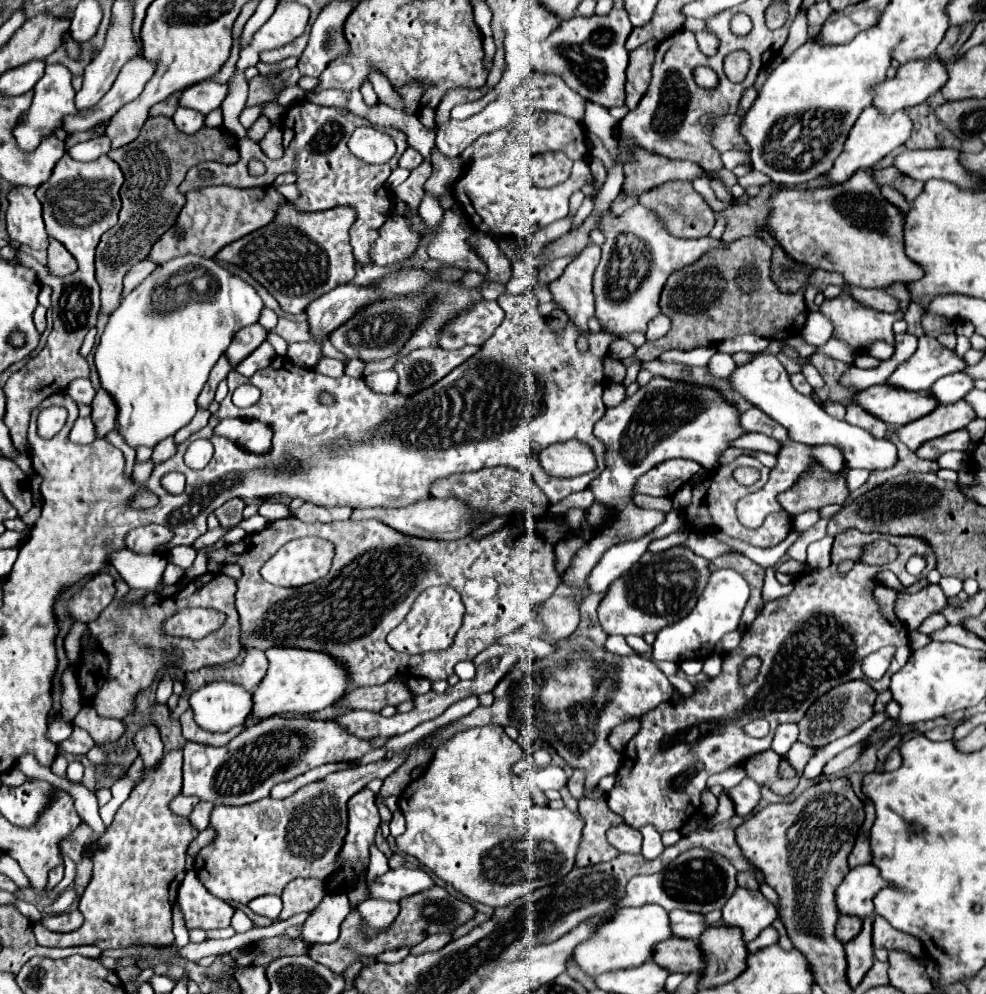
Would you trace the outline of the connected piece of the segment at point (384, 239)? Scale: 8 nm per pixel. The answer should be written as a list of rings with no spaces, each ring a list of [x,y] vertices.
[[[391,215],[380,228],[380,236],[372,246],[372,260],[378,266],[390,266],[410,256],[420,242],[420,236],[408,228],[402,216]]]

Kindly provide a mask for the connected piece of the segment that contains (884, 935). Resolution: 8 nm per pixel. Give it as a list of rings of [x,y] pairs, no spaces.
[[[874,916],[874,930],[872,930],[872,944],[874,948],[898,948],[898,950],[906,950],[918,958],[922,958],[924,946],[914,938],[908,936],[906,932],[900,932],[896,928],[892,928],[882,916]]]

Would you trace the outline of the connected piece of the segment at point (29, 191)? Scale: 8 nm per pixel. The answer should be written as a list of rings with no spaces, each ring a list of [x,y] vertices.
[[[16,186],[8,192],[6,230],[12,240],[22,240],[22,244],[34,250],[48,248],[48,234],[44,230],[42,206],[36,198],[36,188]]]

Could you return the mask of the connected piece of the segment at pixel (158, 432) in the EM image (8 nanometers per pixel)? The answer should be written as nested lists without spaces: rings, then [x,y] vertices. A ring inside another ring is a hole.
[[[186,254],[186,256],[180,256],[180,258],[172,258],[168,260],[166,264],[160,264],[140,286],[136,286],[124,300],[122,304],[110,314],[110,320],[104,328],[104,334],[100,336],[100,344],[96,348],[96,354],[94,354],[94,364],[96,364],[96,370],[98,370],[98,376],[100,376],[100,386],[112,396],[116,408],[120,410],[118,416],[116,416],[116,432],[124,438],[124,442],[138,450],[140,446],[148,446],[148,448],[154,448],[158,442],[162,442],[164,438],[168,436],[174,436],[182,426],[186,426],[194,414],[196,414],[196,398],[200,394],[200,390],[204,388],[206,380],[208,380],[208,374],[212,370],[212,366],[216,364],[216,360],[226,352],[228,344],[230,344],[230,338],[244,326],[248,324],[254,324],[258,322],[260,318],[260,312],[262,312],[262,298],[256,294],[256,290],[246,284],[242,278],[230,274],[226,268],[222,268],[220,264],[216,264],[216,260],[212,258],[200,258],[200,256],[192,256],[192,254]]]

